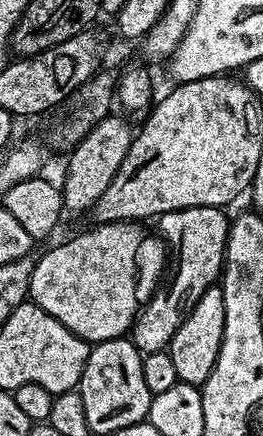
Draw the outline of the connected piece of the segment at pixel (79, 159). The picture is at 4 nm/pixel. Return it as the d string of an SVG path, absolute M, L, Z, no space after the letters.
M111 115L96 123L96 127L92 127L88 135L84 135L81 143L69 150L70 162L66 165L66 178L60 181L62 204L67 210L93 210L100 195L108 191L116 171L120 171L120 163L124 163L124 155L128 155L132 138L132 129L130 131L130 125L125 121L127 118L122 117Z

